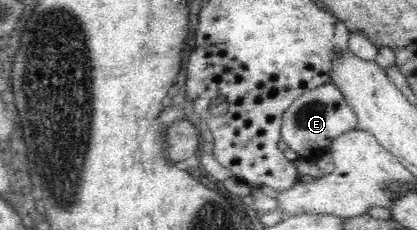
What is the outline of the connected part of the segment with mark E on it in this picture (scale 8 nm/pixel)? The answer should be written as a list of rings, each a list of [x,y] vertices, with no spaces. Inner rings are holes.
[[[332,83],[307,90],[292,102],[282,117],[281,139],[299,158],[307,159],[316,152],[322,153],[332,141],[350,129],[356,129],[358,117],[346,102],[342,91]]]

